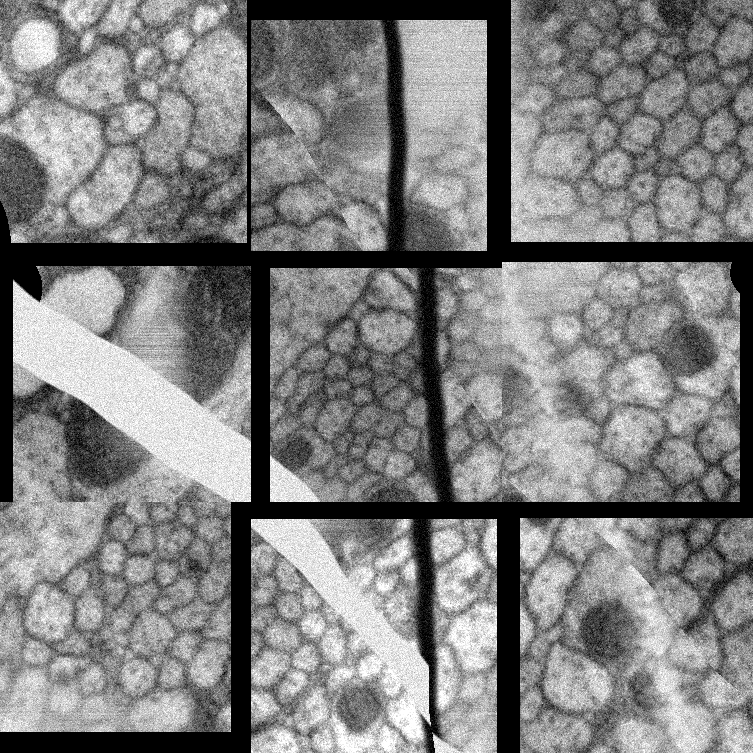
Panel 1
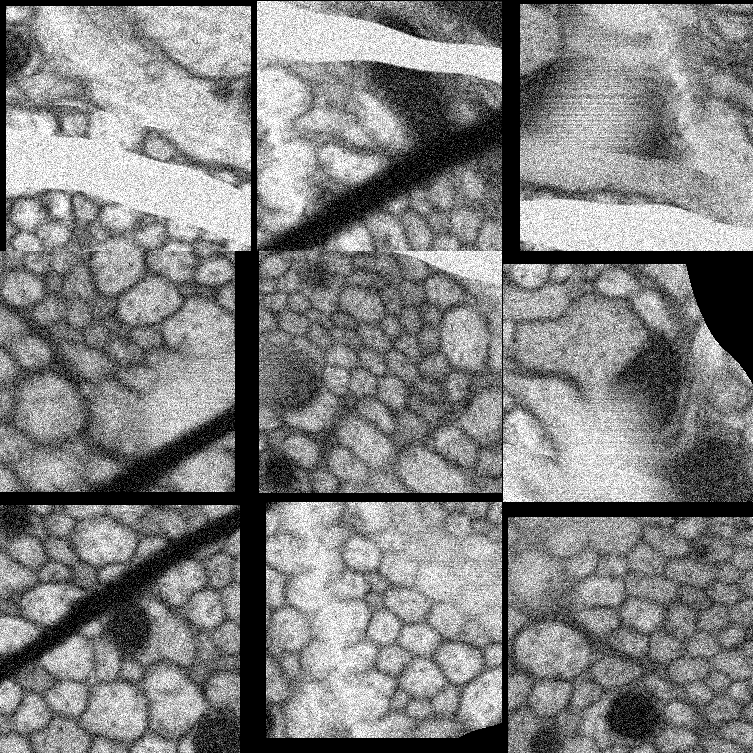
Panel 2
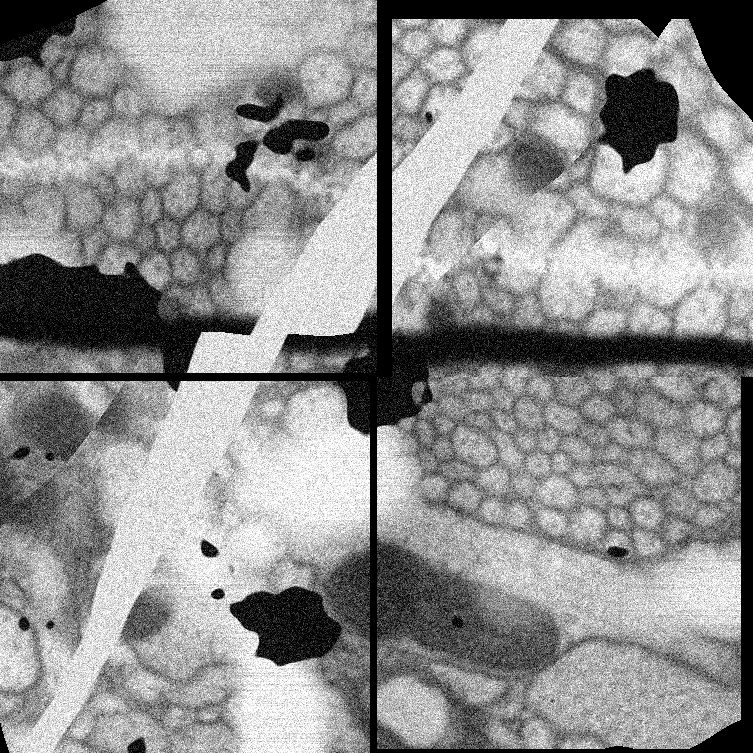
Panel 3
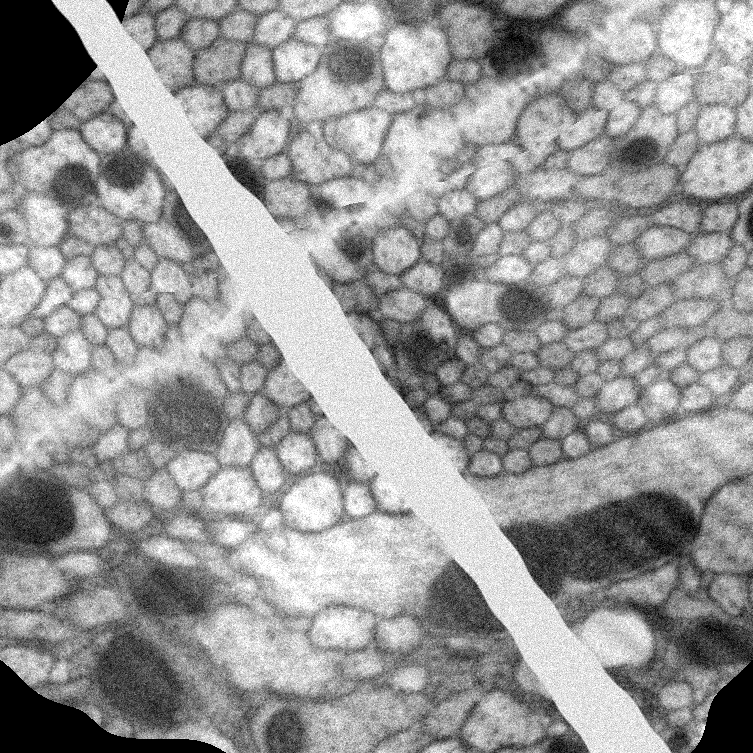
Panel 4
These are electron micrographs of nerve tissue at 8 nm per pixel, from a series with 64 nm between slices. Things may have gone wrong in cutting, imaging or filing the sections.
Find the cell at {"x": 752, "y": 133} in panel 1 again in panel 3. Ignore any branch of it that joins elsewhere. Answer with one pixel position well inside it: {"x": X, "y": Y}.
{"x": 30, "y": 85}

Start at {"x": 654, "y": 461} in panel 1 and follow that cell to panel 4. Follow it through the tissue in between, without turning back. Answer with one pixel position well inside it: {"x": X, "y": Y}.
{"x": 169, "y": 61}

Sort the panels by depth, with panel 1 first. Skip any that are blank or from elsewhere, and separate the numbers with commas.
1, 2, 3, 4

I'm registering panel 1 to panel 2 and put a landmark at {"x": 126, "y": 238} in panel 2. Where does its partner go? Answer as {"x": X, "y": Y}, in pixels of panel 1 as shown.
{"x": 110, "y": 612}

